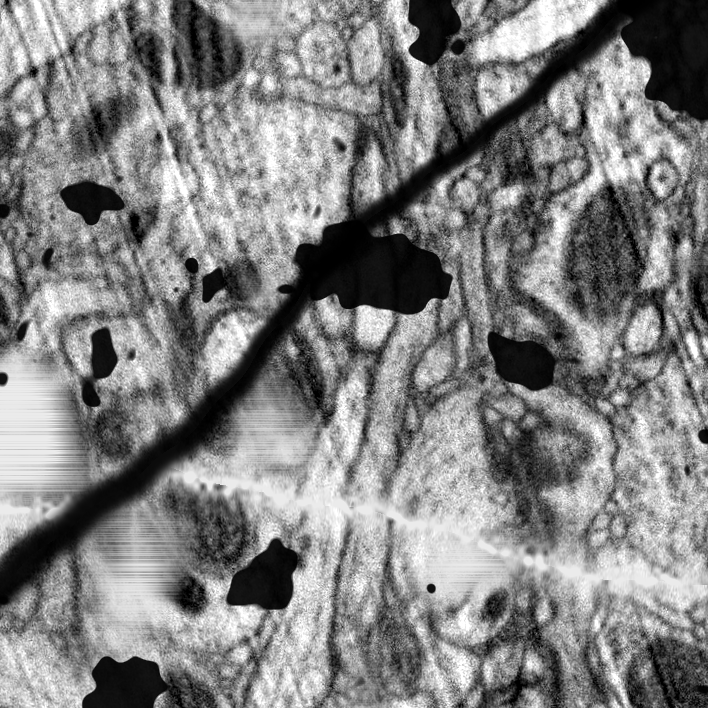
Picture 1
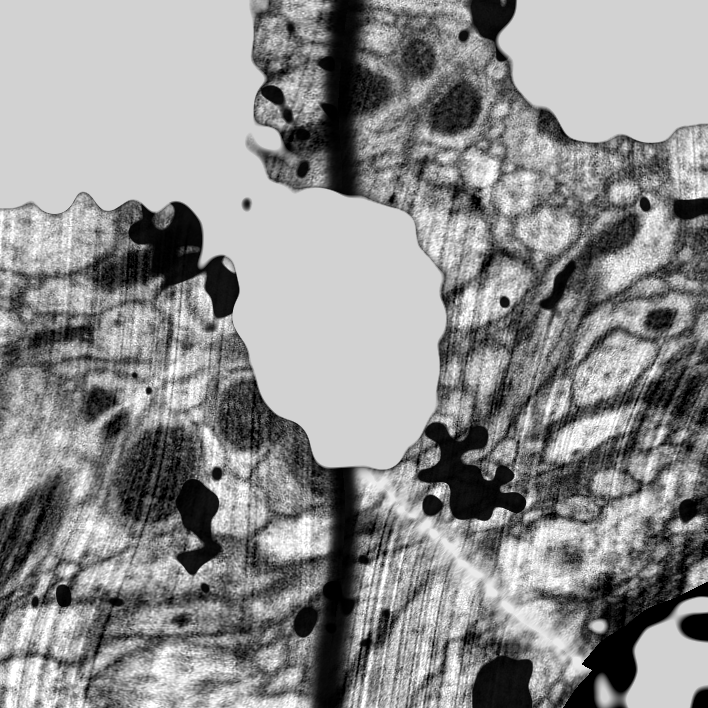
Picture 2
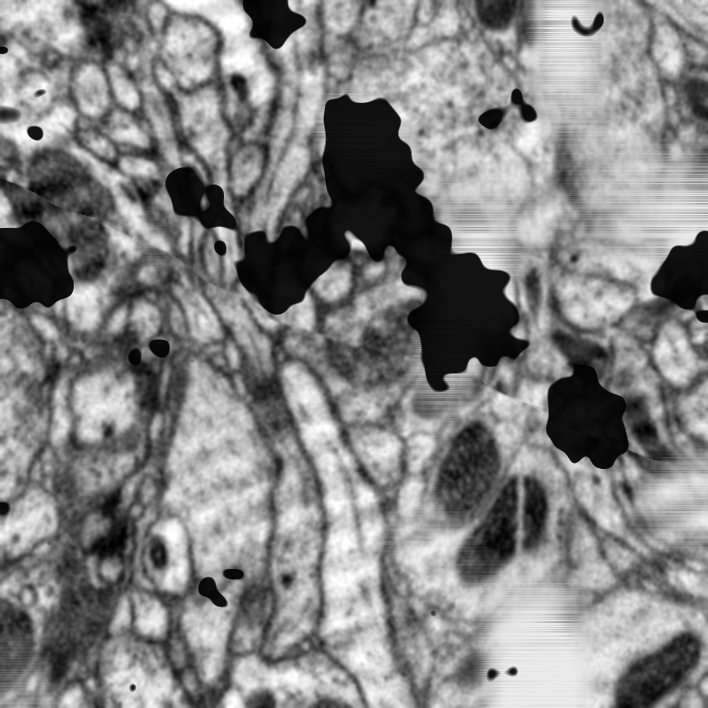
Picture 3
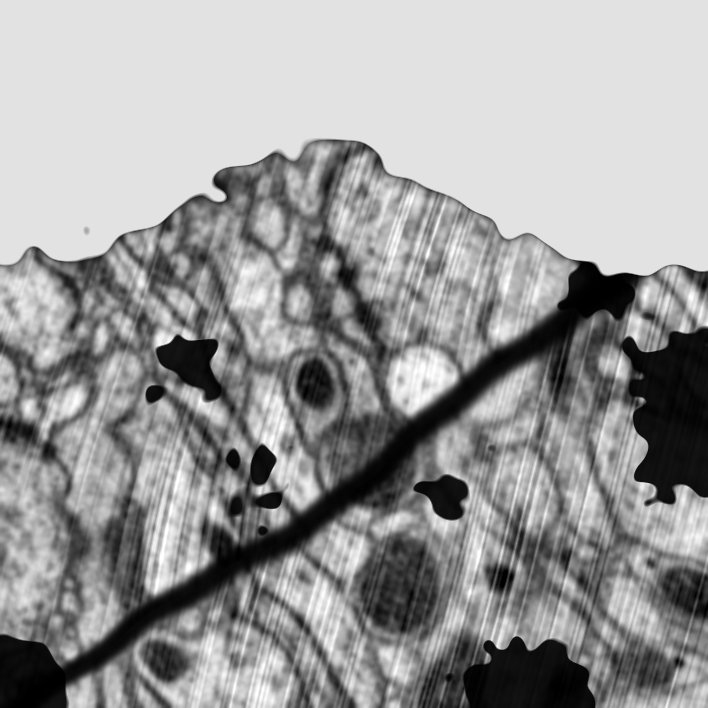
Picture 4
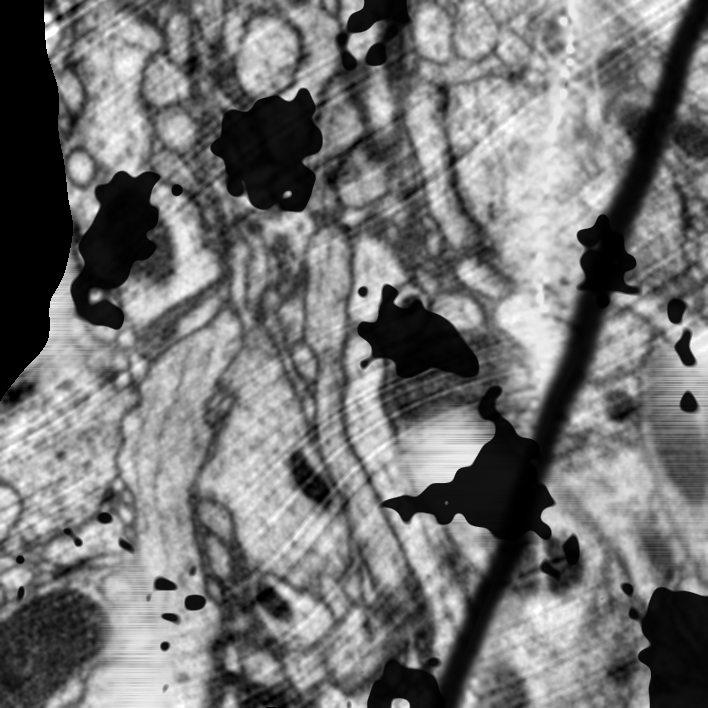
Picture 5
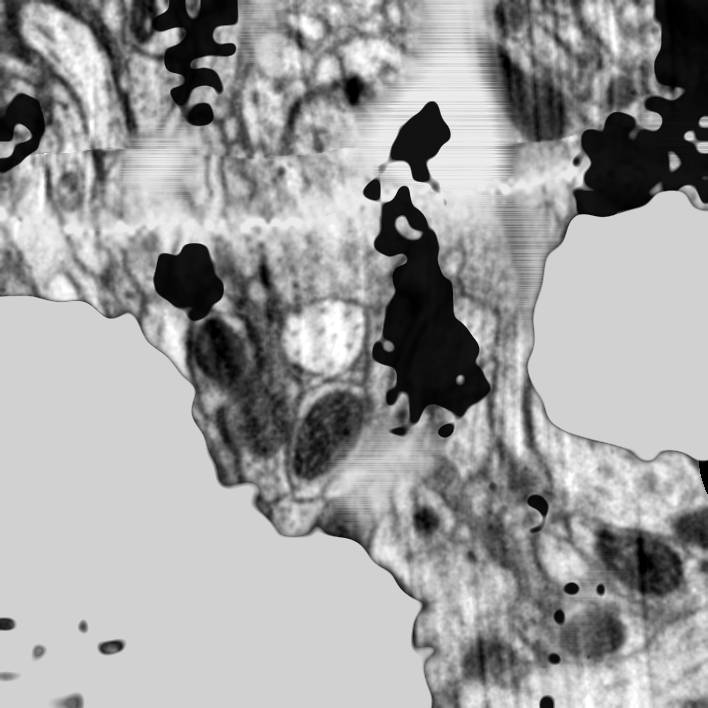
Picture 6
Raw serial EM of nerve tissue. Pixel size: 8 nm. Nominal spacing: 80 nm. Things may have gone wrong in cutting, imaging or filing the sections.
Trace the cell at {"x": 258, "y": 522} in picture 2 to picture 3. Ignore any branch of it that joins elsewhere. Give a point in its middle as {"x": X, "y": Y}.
{"x": 378, "y": 451}

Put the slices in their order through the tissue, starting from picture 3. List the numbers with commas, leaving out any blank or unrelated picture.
3, 1, 5, 2, 4, 6

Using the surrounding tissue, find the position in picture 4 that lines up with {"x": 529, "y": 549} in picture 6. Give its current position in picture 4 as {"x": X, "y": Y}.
{"x": 592, "y": 586}

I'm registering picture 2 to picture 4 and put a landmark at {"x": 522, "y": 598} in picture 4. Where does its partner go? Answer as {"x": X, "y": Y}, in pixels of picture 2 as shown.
{"x": 76, "y": 394}

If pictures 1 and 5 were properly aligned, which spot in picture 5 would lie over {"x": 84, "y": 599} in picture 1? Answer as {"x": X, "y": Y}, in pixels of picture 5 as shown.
{"x": 599, "y": 643}

